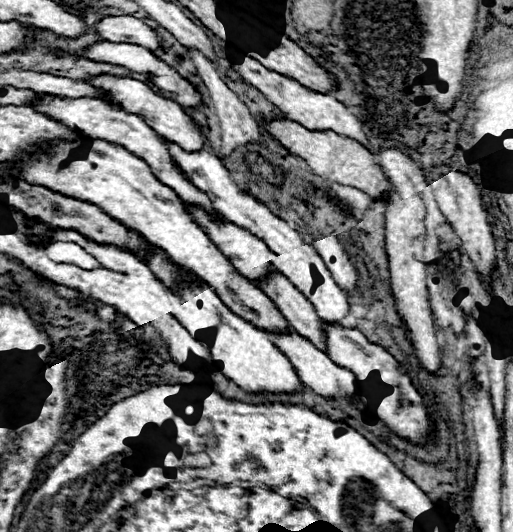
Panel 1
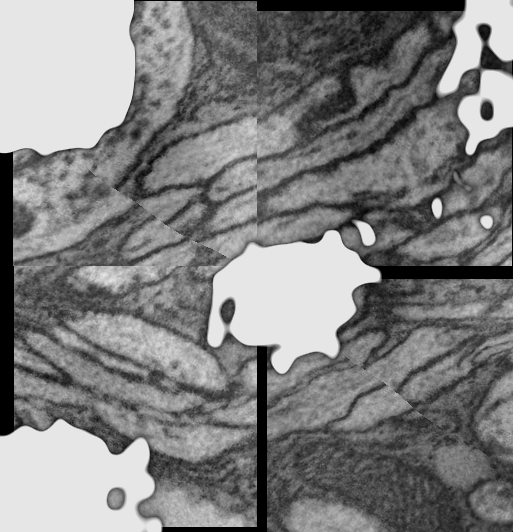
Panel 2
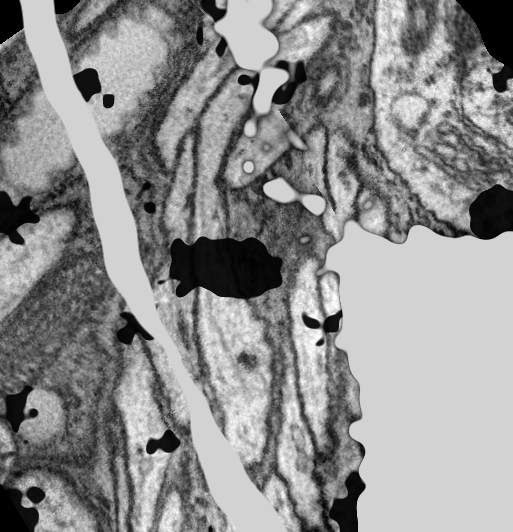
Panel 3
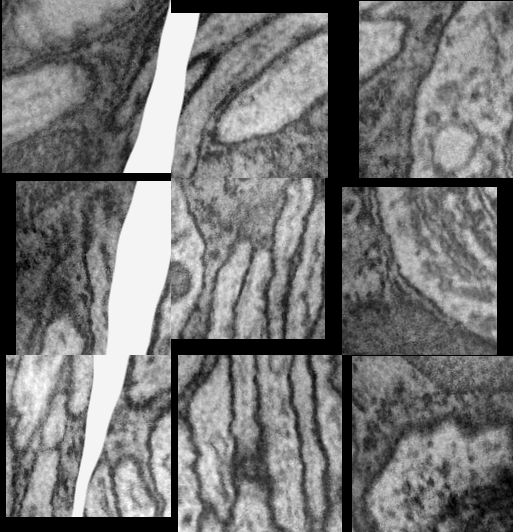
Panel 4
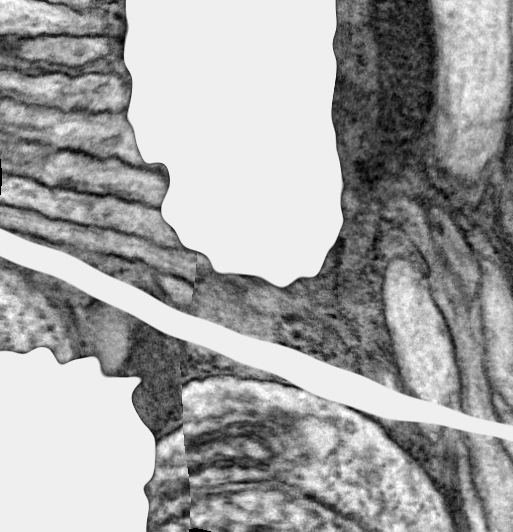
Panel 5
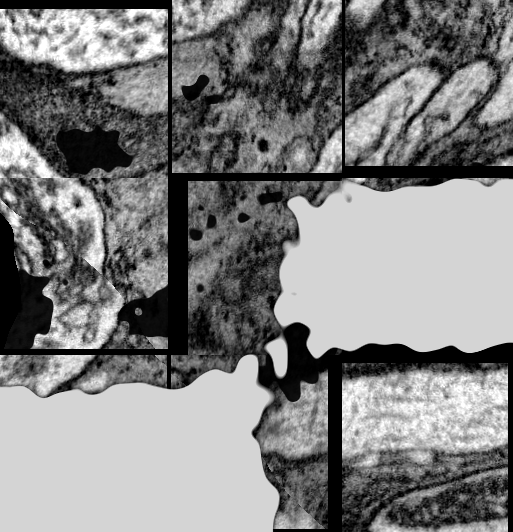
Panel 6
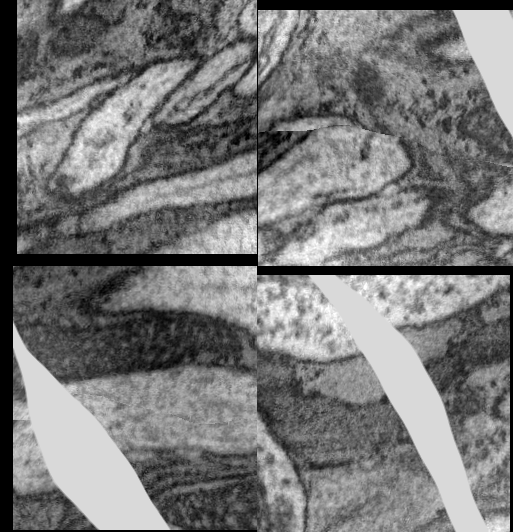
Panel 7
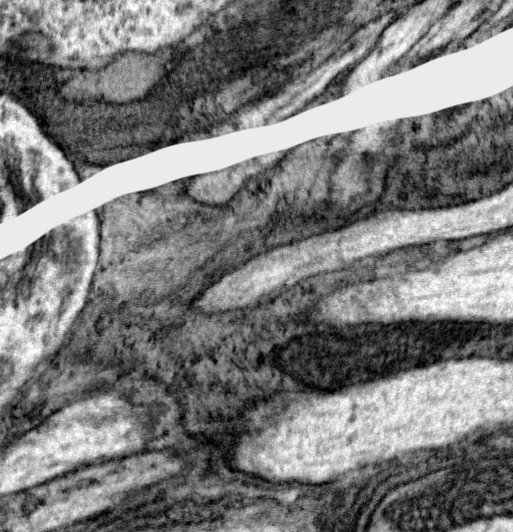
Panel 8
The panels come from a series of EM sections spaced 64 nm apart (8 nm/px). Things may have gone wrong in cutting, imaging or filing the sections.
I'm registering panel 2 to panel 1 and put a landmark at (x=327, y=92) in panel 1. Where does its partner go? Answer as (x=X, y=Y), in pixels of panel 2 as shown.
(x=380, y=432)

